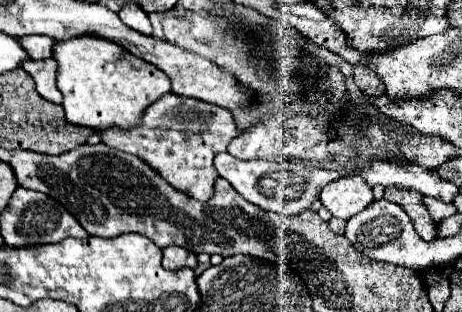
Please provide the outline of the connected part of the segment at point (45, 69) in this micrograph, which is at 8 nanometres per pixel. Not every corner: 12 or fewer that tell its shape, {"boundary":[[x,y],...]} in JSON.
{"boundary":[[52,57],[24,61],[22,69],[36,81],[46,101],[62,103],[56,87],[58,65]]}

